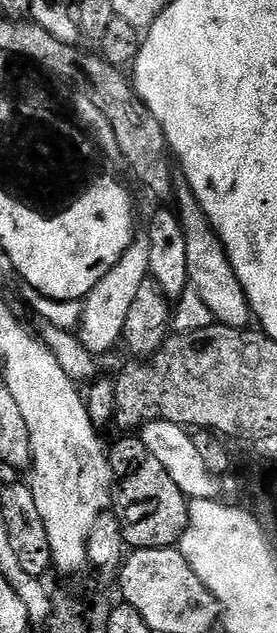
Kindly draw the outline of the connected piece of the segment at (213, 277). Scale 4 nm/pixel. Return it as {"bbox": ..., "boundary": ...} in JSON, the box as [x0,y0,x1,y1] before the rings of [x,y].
{"bbox":[174,177,254,328],"boundary":[[[182,177],[176,180],[174,203],[177,203],[175,206],[178,208],[182,233],[186,233],[189,284],[202,297],[202,301],[206,301],[206,307],[210,309],[213,320],[219,326],[247,328],[253,322],[254,316],[246,293],[230,265],[228,255],[224,252],[224,242],[216,235],[216,230],[212,228],[206,213],[198,205],[190,185]]]}

